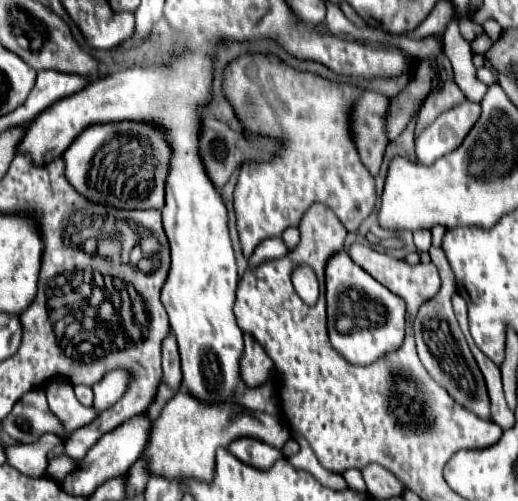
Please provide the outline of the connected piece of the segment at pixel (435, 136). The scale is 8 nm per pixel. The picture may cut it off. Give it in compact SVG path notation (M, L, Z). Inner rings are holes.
M464 101L454 105L452 109L438 115L434 123L430 123L416 137L416 157L422 165L432 165L438 157L456 149L466 133L472 129L474 121L480 117L480 103Z

